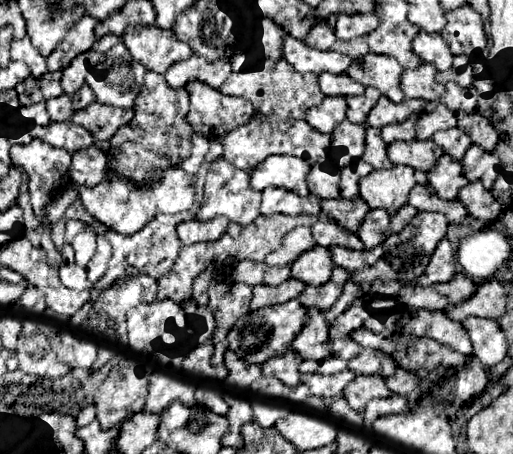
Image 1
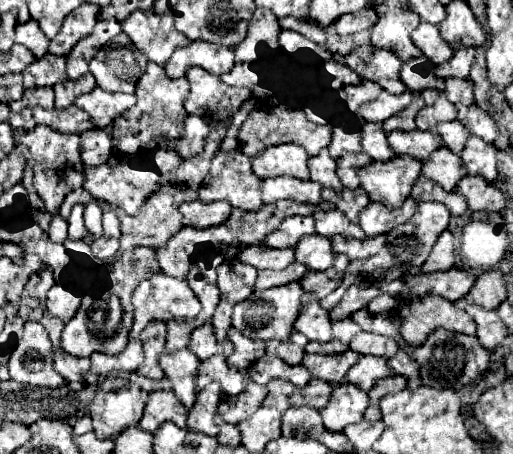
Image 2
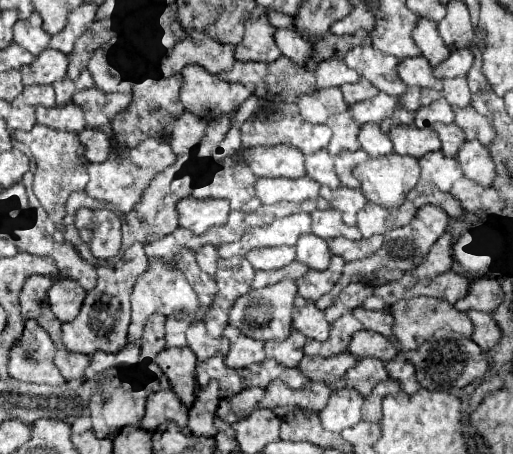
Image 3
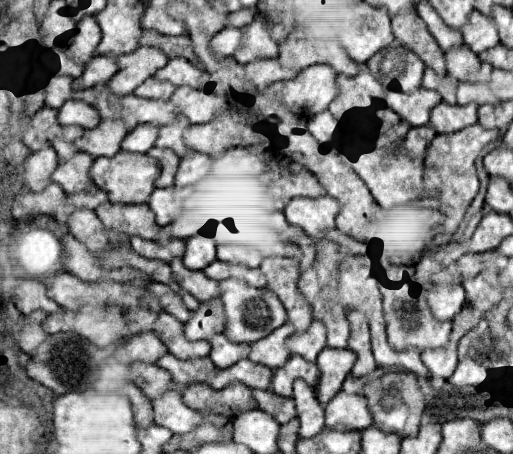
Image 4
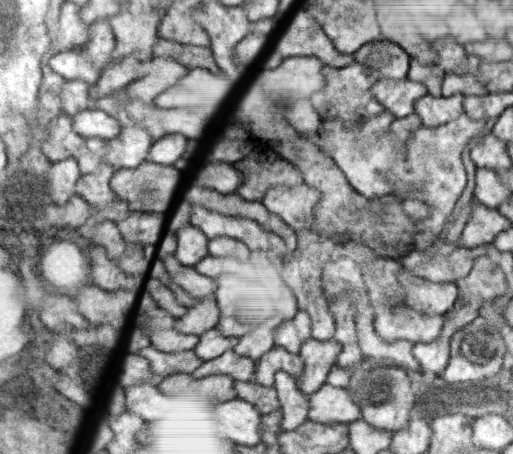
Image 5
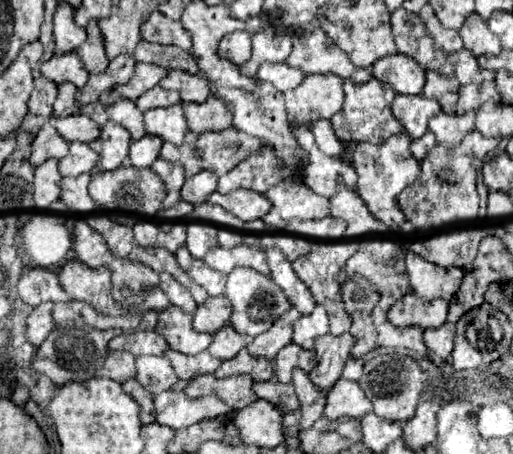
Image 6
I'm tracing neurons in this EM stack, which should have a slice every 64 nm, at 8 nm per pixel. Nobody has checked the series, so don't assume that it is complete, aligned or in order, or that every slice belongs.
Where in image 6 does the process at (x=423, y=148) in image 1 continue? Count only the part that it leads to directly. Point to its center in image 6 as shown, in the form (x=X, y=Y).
(x=113, y=140)

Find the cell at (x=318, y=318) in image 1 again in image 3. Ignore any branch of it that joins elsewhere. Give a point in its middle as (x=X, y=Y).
(x=308, y=319)

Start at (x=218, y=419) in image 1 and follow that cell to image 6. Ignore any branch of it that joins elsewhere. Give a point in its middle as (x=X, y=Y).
(x=329, y=437)

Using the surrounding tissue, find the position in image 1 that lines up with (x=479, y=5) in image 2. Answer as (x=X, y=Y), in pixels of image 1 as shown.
(x=478, y=9)

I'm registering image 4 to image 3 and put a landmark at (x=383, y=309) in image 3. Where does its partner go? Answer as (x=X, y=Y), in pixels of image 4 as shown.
(x=129, y=309)

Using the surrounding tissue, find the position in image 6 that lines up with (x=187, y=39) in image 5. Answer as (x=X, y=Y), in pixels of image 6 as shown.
(x=168, y=40)

